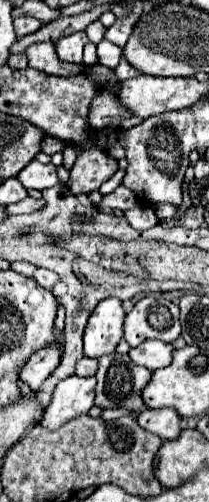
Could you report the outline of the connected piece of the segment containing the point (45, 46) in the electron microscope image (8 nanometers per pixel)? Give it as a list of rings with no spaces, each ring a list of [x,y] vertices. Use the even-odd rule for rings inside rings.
[[[35,43],[31,47],[27,47],[27,57],[29,57],[29,67],[49,73],[49,75],[61,75],[61,77],[71,77],[77,75],[83,65],[75,65],[75,63],[63,63],[57,57],[55,45],[53,43]]]

